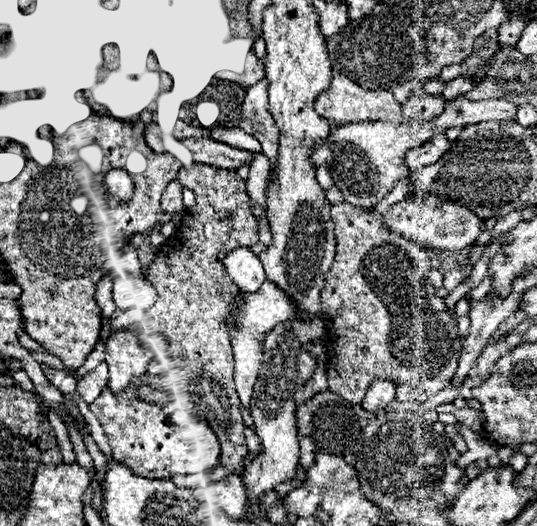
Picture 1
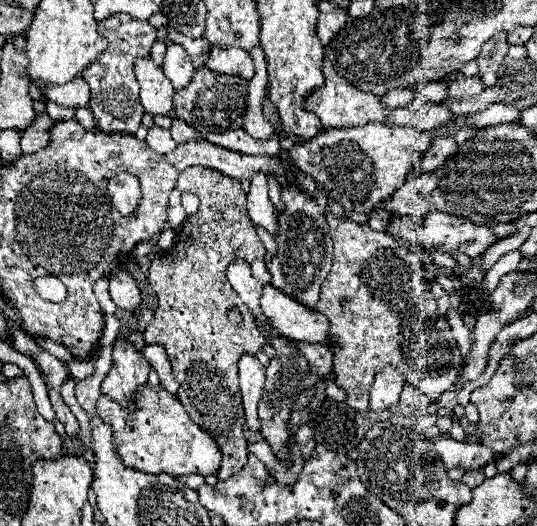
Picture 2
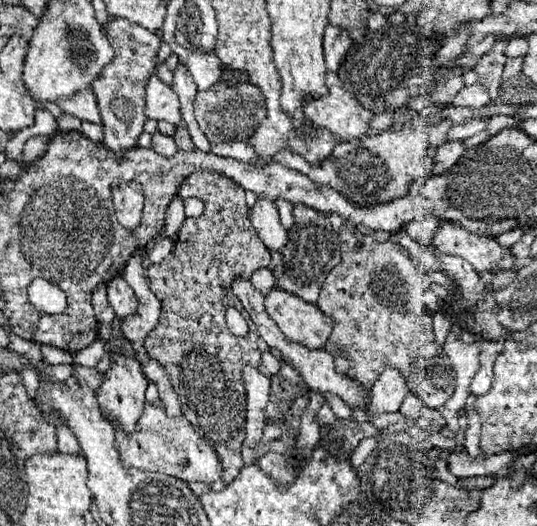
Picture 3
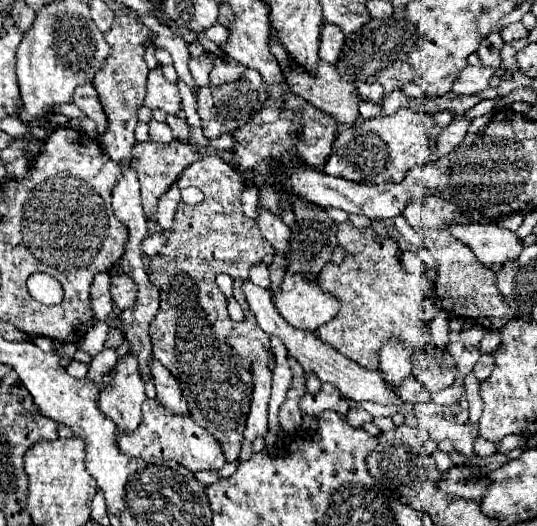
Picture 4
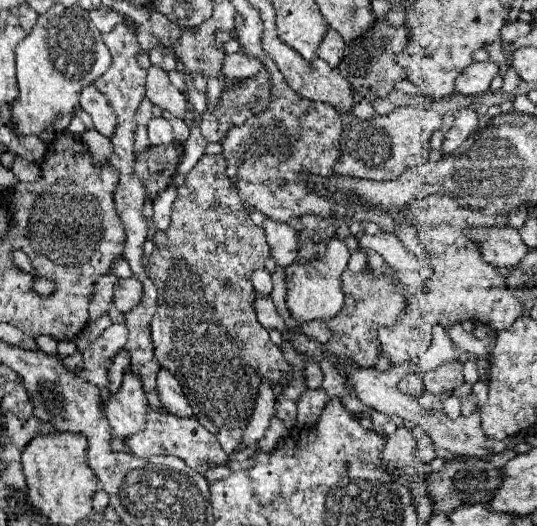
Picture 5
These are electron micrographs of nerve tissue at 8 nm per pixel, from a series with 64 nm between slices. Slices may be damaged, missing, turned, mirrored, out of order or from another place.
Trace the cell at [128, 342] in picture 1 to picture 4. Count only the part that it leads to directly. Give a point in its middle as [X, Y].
[122, 401]

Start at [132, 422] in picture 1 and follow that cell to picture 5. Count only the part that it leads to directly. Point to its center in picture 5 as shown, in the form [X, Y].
[166, 435]

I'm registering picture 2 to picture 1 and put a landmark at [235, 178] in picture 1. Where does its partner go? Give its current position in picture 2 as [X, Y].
[235, 186]

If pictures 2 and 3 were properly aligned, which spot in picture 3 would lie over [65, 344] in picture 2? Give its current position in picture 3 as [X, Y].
[60, 349]

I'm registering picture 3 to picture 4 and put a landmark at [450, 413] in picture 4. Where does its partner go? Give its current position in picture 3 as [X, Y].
[449, 426]

